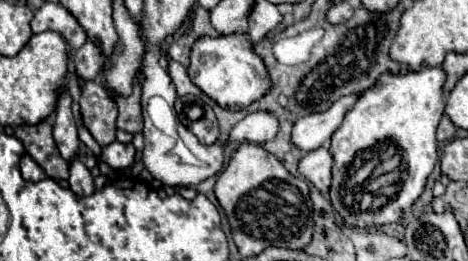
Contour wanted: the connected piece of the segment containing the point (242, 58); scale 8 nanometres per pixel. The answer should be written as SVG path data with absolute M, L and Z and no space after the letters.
M219 35L219 37L201 37L195 41L191 53L191 65L187 69L189 79L223 109L241 111L253 101L261 99L269 87L269 75L261 57L251 49L243 35Z

